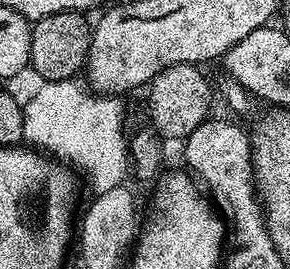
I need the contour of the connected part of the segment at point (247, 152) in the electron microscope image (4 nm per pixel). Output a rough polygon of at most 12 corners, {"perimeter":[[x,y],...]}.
{"perimeter":[[208,119],[184,139],[188,172],[222,202],[254,181],[251,137]]}

